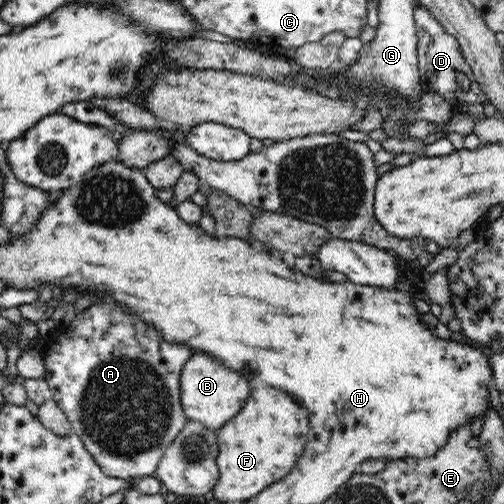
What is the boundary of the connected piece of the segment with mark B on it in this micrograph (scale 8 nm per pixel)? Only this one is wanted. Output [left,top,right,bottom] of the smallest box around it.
[180,351,250,429]

